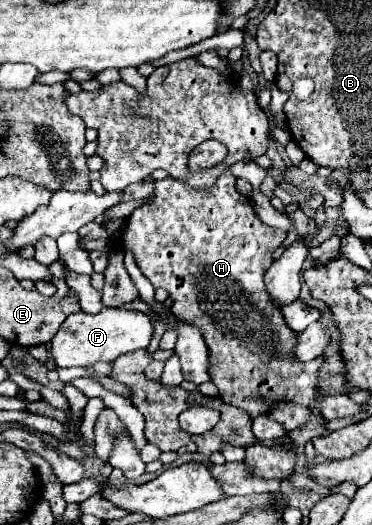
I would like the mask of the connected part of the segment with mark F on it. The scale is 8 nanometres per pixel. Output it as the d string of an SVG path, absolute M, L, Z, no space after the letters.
M104 307L100 313L74 313L66 319L66 329L60 329L52 339L52 361L56 367L92 367L100 361L112 363L116 357L134 351L146 349L150 343L154 329L148 315L140 311L128 309L108 309Z

